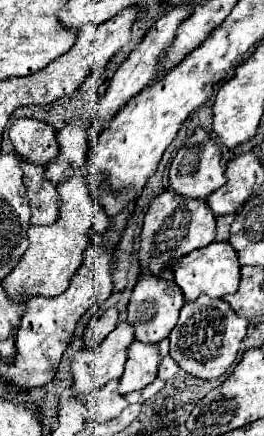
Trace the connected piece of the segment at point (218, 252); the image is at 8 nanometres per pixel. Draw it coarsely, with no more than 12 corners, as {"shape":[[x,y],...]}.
{"shape":[[210,243],[172,261],[186,301],[238,289],[230,243]]}

